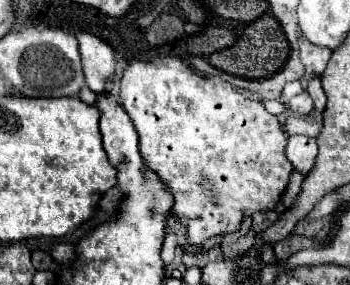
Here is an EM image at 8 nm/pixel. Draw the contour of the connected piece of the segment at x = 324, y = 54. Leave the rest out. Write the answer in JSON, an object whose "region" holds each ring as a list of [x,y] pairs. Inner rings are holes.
{"region":[[[299,38],[299,50],[301,50],[301,62],[305,68],[309,68],[315,76],[321,76],[327,62],[329,62],[329,56],[331,52],[327,52],[327,48],[319,48],[303,38]]]}

